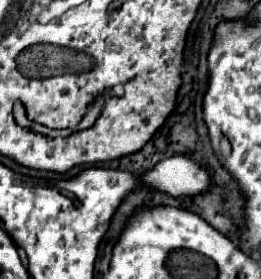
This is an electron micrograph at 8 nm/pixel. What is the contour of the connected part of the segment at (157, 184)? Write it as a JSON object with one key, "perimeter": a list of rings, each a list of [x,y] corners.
{"perimeter":[[[177,155],[161,161],[143,175],[143,183],[173,197],[197,195],[209,187],[209,175],[191,159]]]}

